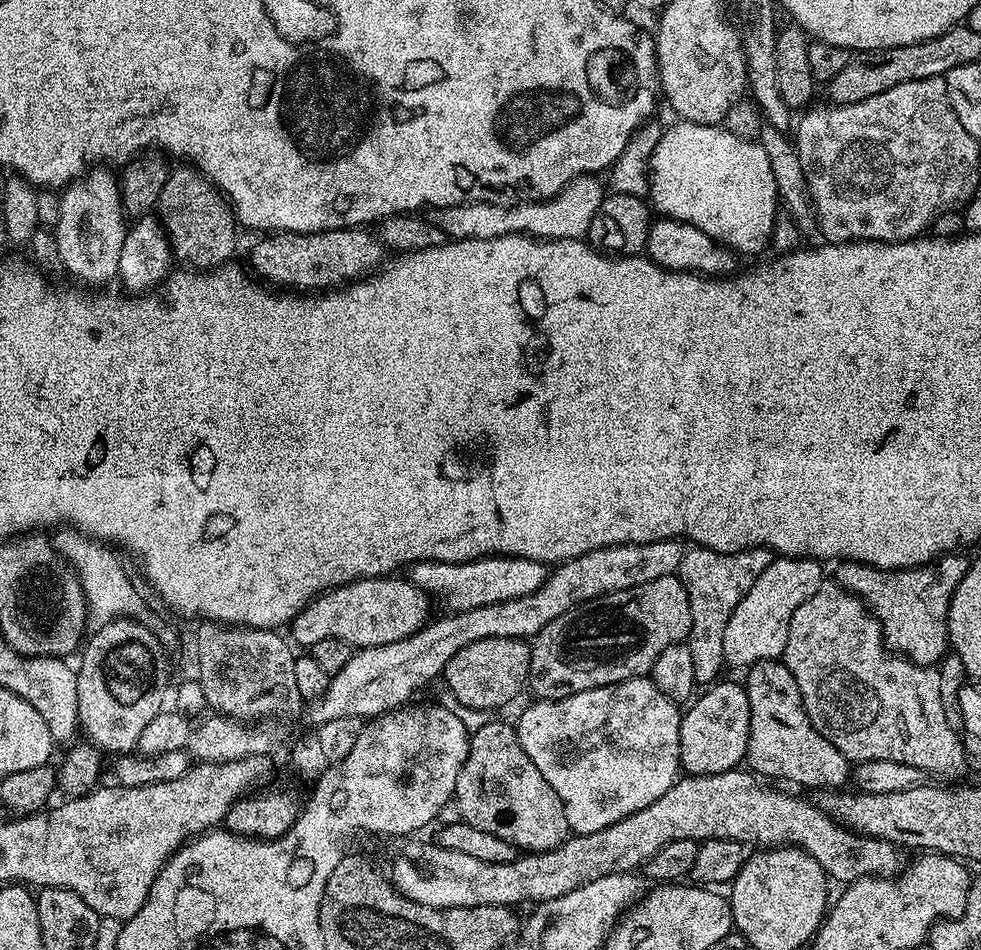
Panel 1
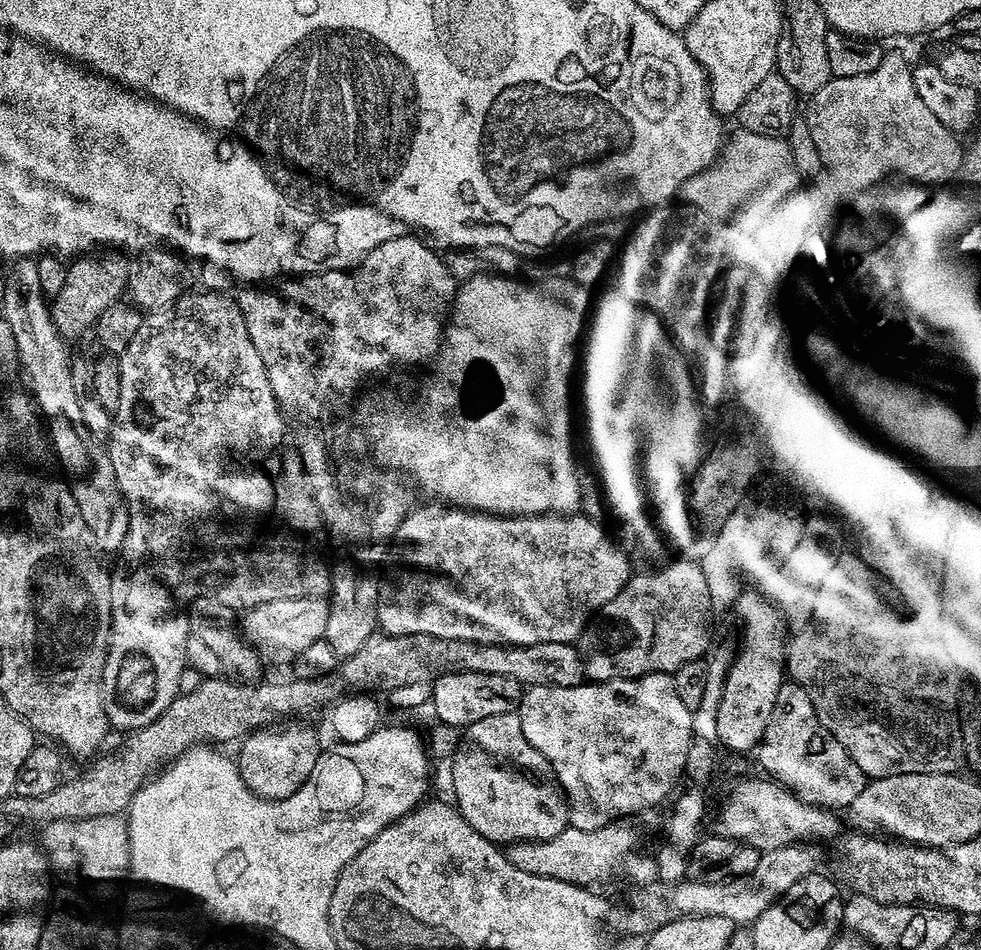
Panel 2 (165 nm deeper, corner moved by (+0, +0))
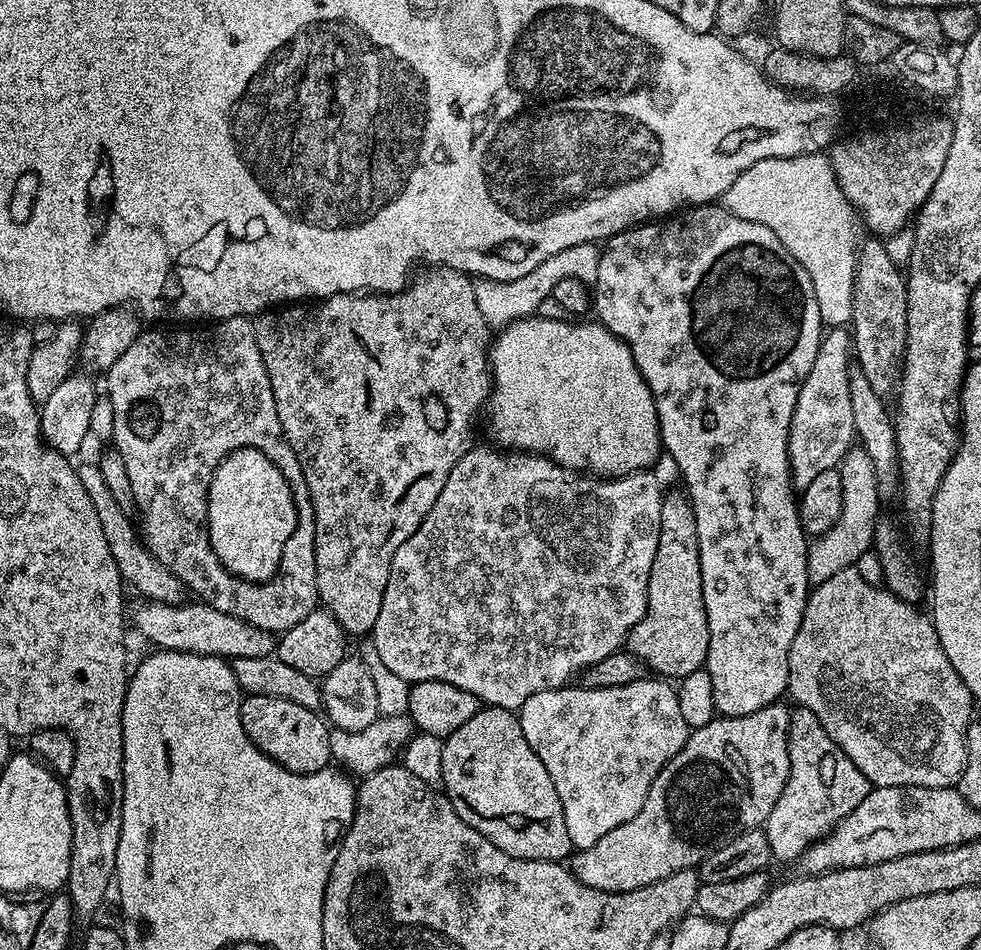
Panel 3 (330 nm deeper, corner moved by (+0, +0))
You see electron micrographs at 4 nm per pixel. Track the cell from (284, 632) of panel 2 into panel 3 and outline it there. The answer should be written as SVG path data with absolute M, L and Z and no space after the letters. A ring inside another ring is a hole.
M157 600L151 602L140 602L136 613L131 613L130 620L136 623L136 628L149 640L156 644L157 649L169 652L193 652L203 656L223 656L229 661L238 658L258 658L259 656L271 656L274 652L273 633L262 630L253 624L247 624L244 620L234 618L230 614L222 614L222 610L214 610L214 606L203 602L185 602L182 604L163 604Z

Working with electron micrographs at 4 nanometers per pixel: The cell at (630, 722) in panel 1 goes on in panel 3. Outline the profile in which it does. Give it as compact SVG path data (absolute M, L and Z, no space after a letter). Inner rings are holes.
M645 678L630 686L551 688L530 694L518 709L522 734L526 734L526 742L530 742L534 754L542 758L546 774L554 781L558 798L562 798L562 814L566 814L566 830L570 830L573 849L594 846L594 842L610 834L614 826L630 822L630 818L642 810L654 778L658 778L666 762L686 746L690 729L686 718L682 718L676 688L668 684L671 683L660 678Z

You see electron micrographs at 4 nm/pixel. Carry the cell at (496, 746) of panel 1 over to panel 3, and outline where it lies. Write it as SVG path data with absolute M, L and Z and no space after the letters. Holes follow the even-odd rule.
M481 707L470 722L462 722L454 734L443 737L443 742L442 791L462 822L514 858L564 862L573 855L570 830L566 830L566 814L562 814L562 798L558 798L554 781L546 774L546 766L542 766L542 758L538 758L530 742L526 742L526 734L522 734L520 718L515 711Z

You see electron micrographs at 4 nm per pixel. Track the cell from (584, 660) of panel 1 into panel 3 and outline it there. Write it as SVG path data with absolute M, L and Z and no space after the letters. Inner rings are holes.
M683 491L664 492L662 522L658 538L658 554L654 554L654 566L650 566L648 583L648 609L646 614L630 630L626 641L627 651L632 652L645 669L652 668L657 677L679 678L694 674L708 663L708 619L702 598L702 566L700 543L695 531L672 532L676 520L685 520L688 526L695 525L692 501Z

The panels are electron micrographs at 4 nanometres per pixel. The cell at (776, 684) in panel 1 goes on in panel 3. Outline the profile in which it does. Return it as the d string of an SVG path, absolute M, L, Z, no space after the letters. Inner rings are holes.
M796 706L790 711L788 753L790 774L762 831L777 861L796 862L813 840L821 840L839 820L856 809L858 802L866 798L870 785L862 770L858 770L858 766L854 766L854 762L850 762L850 758L846 758L844 751L832 741L830 734L826 734L822 722L818 722L818 714L809 708Z

